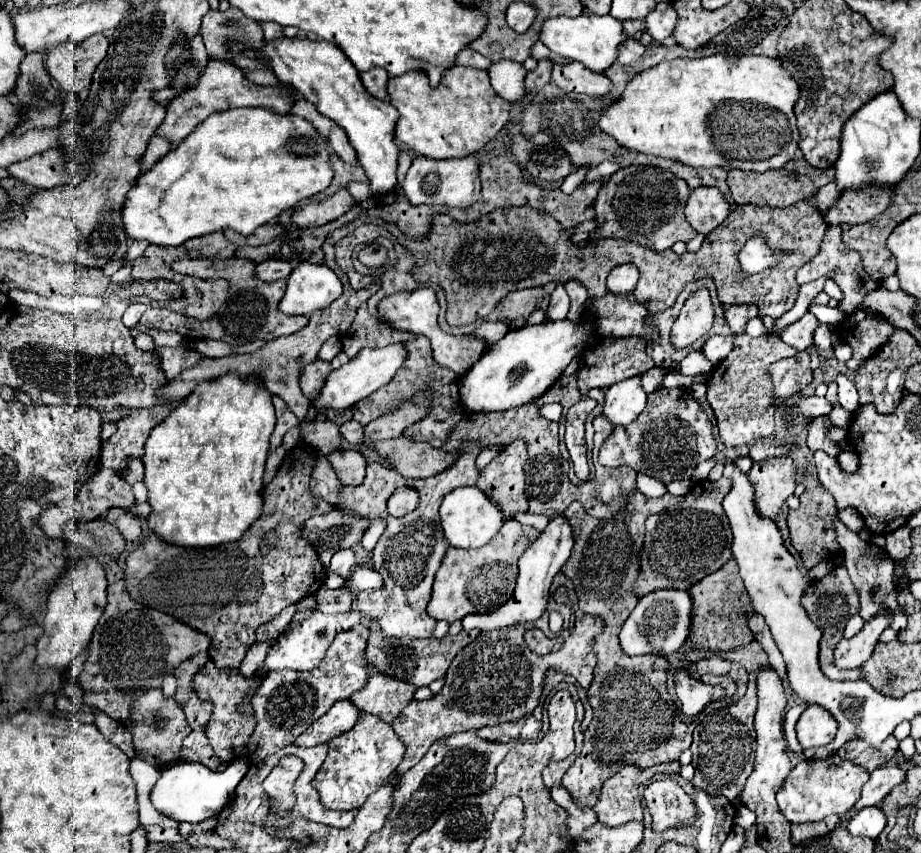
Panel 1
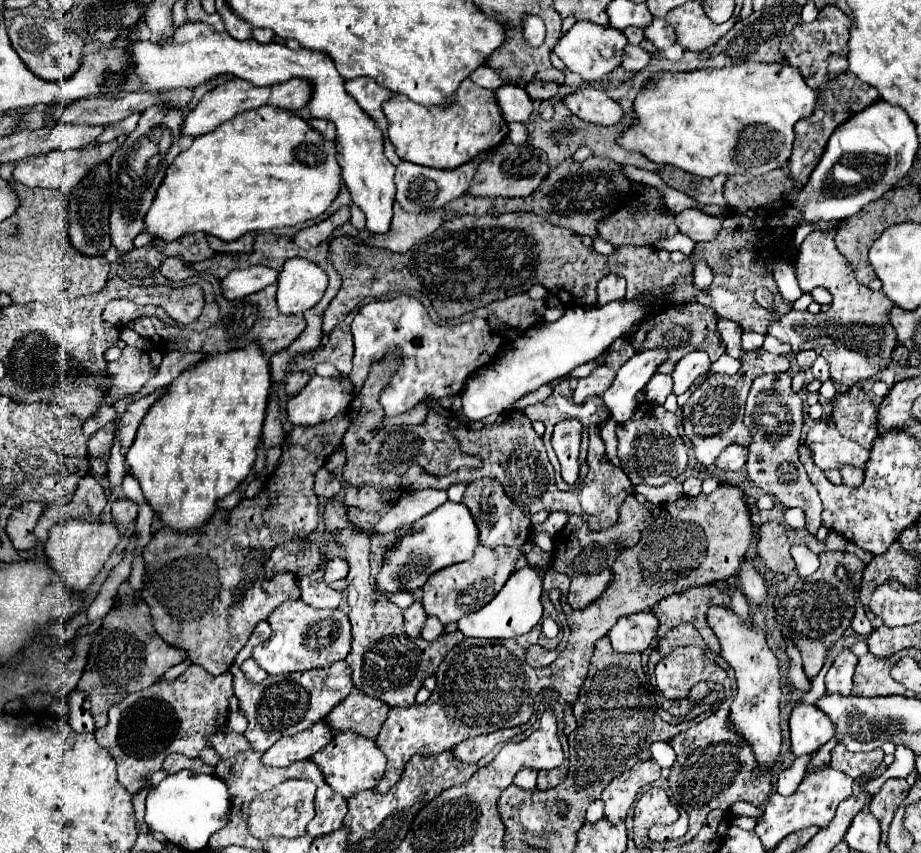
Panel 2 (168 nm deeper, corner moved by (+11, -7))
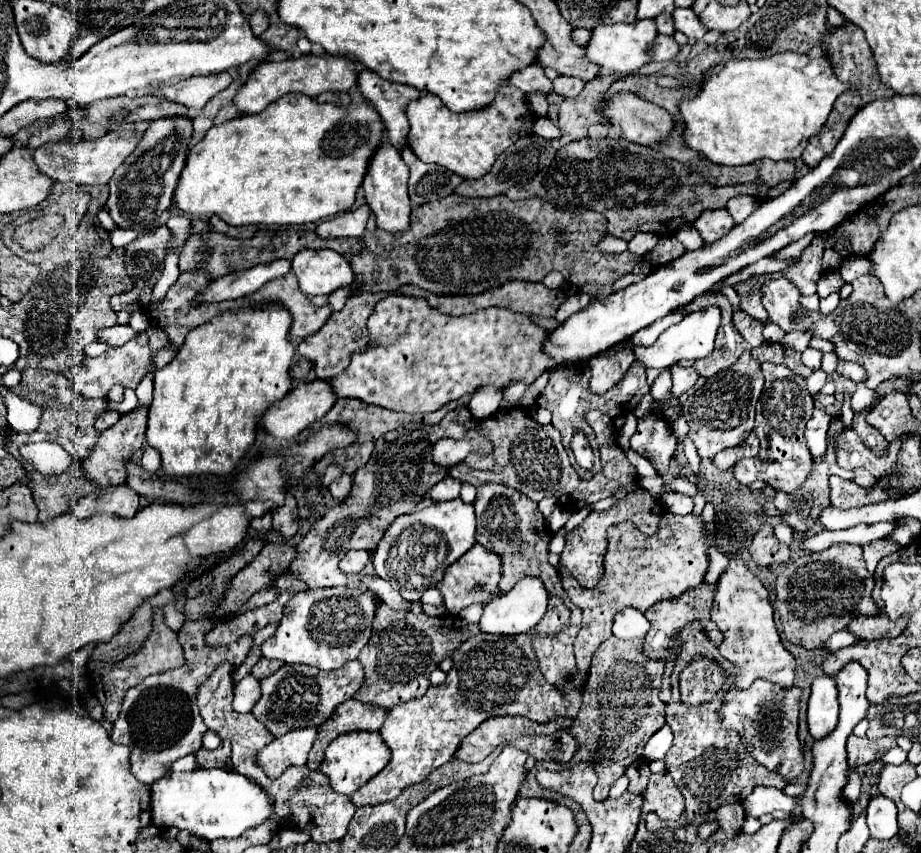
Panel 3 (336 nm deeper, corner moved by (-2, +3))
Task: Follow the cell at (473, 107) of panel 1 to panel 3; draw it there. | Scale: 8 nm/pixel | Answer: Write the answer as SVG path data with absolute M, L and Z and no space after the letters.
M510 84L498 92L496 100L488 108L478 112L456 114L450 112L434 94L422 94L422 98L406 106L406 114L410 120L410 150L420 160L440 164L466 180L484 176L508 146L512 146L518 138L532 134L534 124L534 114L528 108L526 94Z

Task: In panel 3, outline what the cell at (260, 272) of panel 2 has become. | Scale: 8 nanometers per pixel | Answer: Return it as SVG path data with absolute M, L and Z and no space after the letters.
M276 260L268 264L258 264L250 270L232 272L218 280L212 280L196 298L196 304L202 302L224 302L224 300L236 300L246 298L248 294L254 294L260 286L274 278L282 278L290 272L290 260Z

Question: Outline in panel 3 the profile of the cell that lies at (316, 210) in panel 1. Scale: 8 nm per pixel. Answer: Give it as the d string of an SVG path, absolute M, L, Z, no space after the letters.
M366 204L358 206L356 210L320 222L316 226L316 234L320 238L360 238L366 230L368 216L370 216L370 208Z

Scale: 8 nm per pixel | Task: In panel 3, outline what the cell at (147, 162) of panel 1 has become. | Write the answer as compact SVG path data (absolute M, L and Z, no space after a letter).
M160 118L144 132L144 138L138 142L136 150L122 162L122 166L110 178L110 196L106 208L118 228L136 230L146 234L152 226L158 224L164 210L172 206L172 196L176 182L186 162L186 148L192 138L192 120L190 118Z

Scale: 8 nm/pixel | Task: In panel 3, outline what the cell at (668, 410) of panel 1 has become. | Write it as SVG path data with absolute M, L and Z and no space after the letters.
M650 414L638 422L638 430L630 438L634 452L642 454L656 472L664 472L676 450L676 438L662 414Z

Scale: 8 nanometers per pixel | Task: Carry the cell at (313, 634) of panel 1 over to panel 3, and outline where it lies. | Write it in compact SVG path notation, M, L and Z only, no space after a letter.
M332 586L300 592L286 604L276 634L262 644L262 656L284 664L308 664L326 672L336 670L356 660L368 644L376 606L378 596L366 588Z

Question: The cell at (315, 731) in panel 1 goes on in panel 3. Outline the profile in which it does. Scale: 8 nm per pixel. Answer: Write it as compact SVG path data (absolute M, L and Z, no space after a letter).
M316 728L292 730L280 738L274 738L266 748L256 754L256 764L264 774L276 780L288 766L304 766L312 742L316 740Z

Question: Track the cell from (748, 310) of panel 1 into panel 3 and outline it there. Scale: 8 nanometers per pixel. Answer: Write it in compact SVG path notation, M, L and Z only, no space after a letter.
M740 310L734 312L732 322L734 322L734 328L742 334L742 338L744 338L752 348L756 348L756 346L760 346L760 344L764 342L764 338L762 338L762 328L764 328L764 324L762 324L762 322L754 320L752 316L748 316L746 312L740 312Z

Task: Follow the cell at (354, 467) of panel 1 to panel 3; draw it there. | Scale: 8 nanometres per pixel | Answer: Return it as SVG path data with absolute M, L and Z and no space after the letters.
M342 474L336 482L332 482L330 484L330 488L328 488L328 492L330 492L330 496L334 498L334 500L344 500L344 498L348 498L348 494L350 494L350 490L352 490L352 478L348 476L348 474Z

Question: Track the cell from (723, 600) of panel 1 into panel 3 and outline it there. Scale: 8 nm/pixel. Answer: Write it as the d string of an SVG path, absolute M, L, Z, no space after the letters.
M700 584L692 590L686 590L682 596L678 598L672 598L672 600L660 600L656 602L644 616L650 620L650 630L644 638L644 656L648 658L666 658L668 654L668 648L672 644L672 638L676 636L676 632L684 626L688 626L690 622L698 620L704 628L704 632L708 634L710 642L712 644L720 644L722 642L722 634L720 630L716 628L716 624L710 620L710 606L712 606L712 598L714 598L714 584Z

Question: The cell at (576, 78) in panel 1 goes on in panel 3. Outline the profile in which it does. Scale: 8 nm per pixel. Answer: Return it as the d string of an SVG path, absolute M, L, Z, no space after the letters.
M616 94L602 112L610 124L622 128L622 138L648 146L662 144L676 126L674 116L636 94Z

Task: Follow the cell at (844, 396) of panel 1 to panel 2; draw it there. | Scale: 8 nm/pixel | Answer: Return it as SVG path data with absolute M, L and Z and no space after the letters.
M818 356L813 368L811 368L813 376L819 380L819 382L827 382L830 379L830 366L827 360L822 356Z

